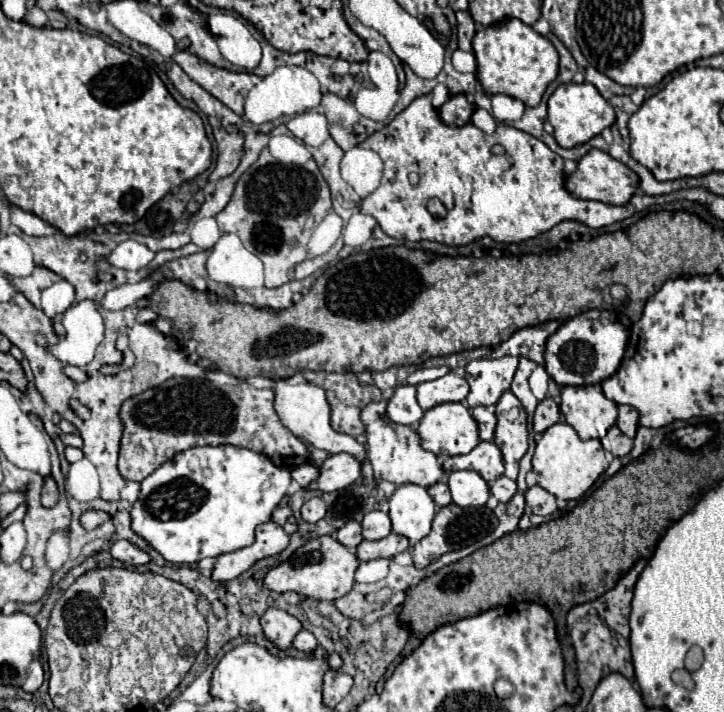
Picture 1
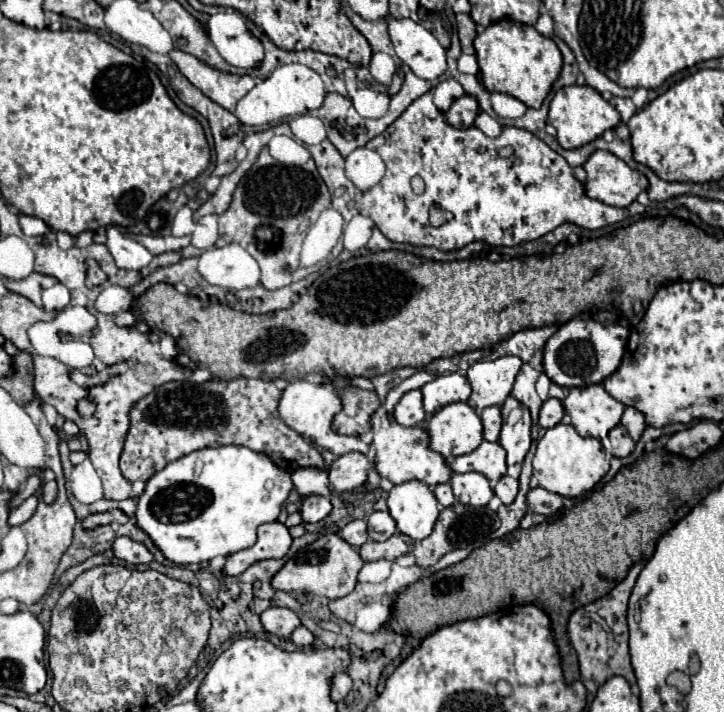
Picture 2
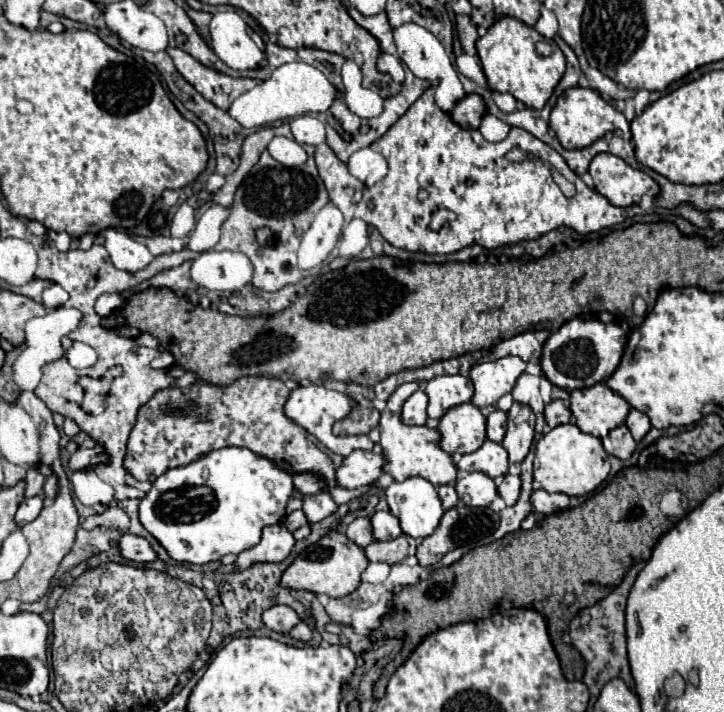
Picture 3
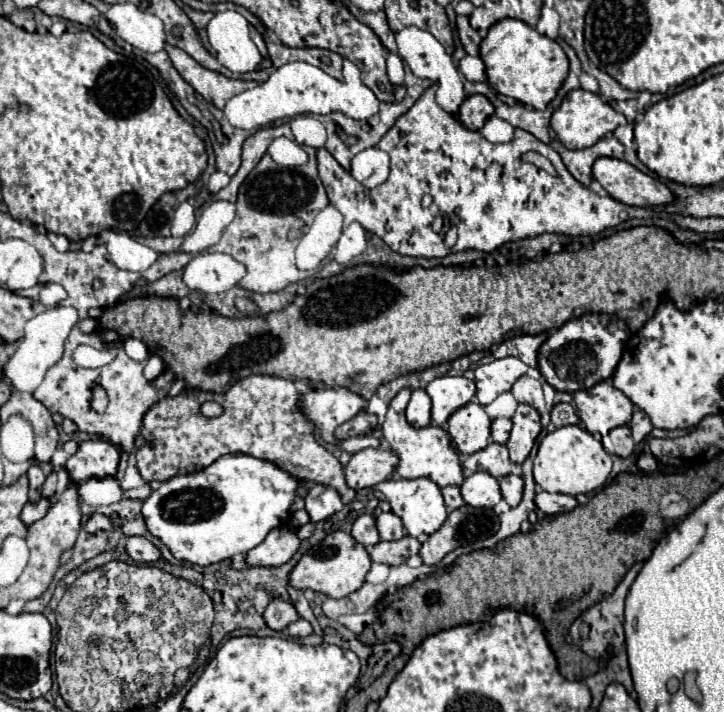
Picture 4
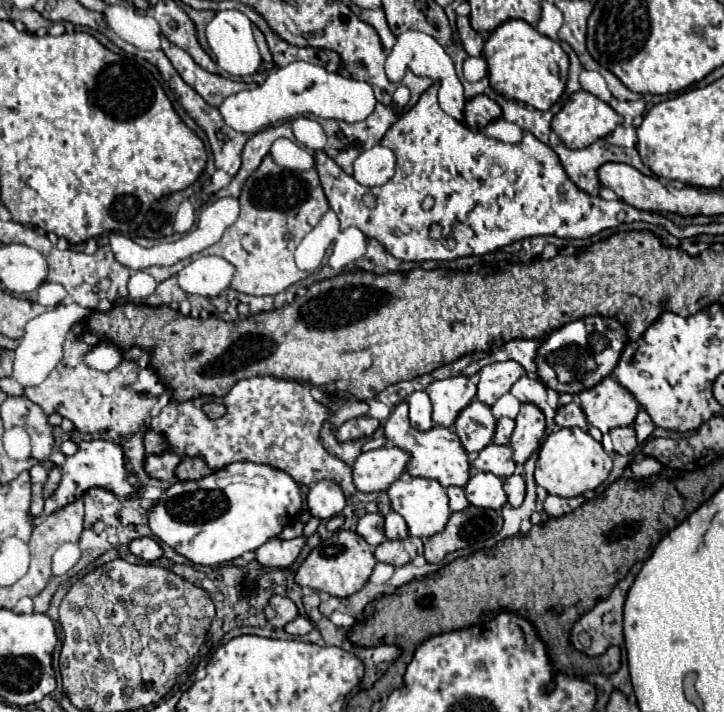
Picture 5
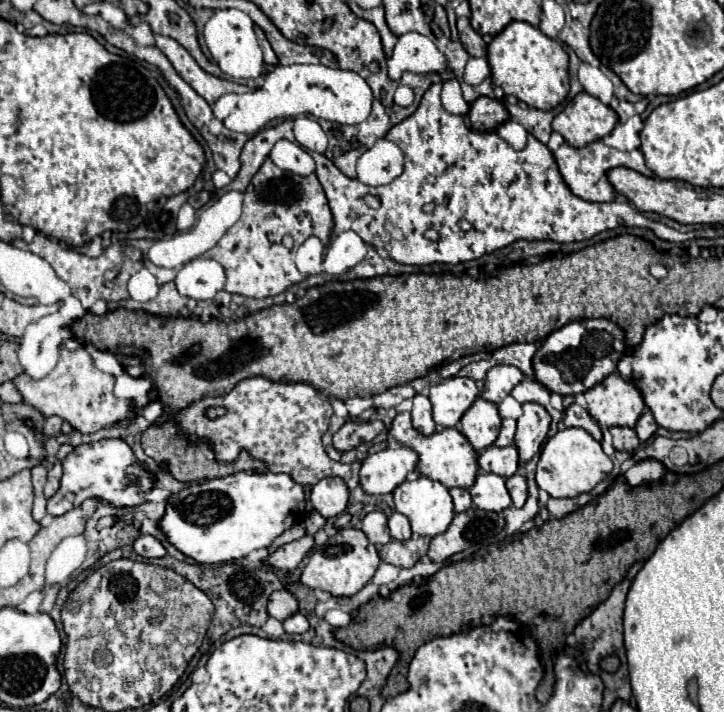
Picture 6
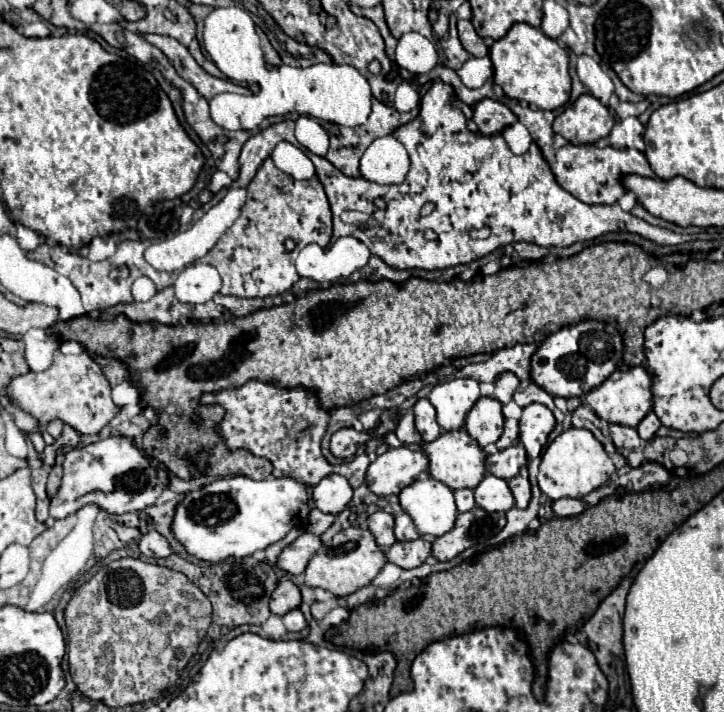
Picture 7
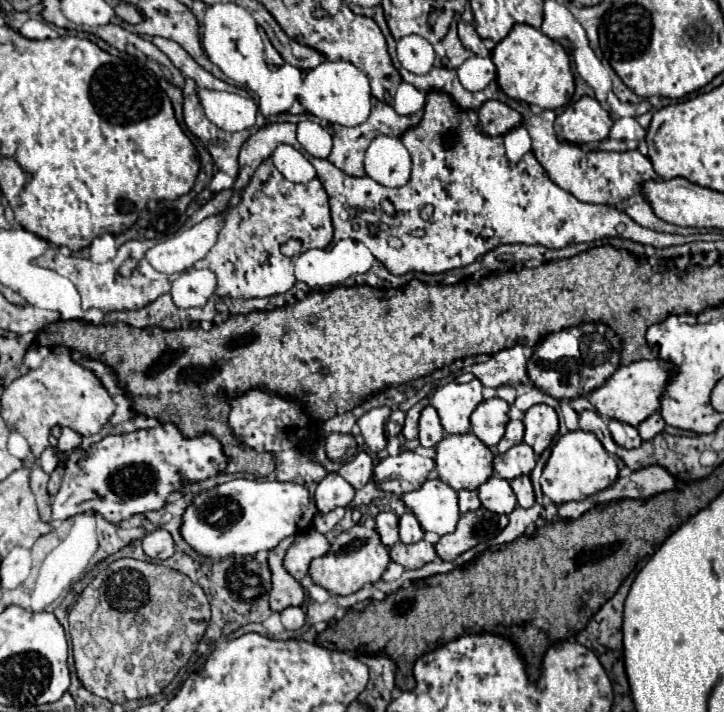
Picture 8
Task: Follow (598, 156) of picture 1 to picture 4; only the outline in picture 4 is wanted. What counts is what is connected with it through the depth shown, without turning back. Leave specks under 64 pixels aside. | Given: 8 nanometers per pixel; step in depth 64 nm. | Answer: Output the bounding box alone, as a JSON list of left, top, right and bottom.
[592,158,676,206]

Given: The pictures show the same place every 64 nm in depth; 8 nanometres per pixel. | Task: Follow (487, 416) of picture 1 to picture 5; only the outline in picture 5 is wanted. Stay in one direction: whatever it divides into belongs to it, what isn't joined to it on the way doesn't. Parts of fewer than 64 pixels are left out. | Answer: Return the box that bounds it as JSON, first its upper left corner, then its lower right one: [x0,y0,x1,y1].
[494,418,514,446]

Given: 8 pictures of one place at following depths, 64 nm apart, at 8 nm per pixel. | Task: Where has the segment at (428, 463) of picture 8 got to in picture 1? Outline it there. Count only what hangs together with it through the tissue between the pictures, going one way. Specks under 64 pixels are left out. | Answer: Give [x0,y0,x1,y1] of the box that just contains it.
[310,454,362,492]

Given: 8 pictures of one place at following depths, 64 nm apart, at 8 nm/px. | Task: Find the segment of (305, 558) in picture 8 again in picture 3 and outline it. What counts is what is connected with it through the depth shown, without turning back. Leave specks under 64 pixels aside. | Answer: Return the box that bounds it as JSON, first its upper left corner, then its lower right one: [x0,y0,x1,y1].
[236,524,296,570]

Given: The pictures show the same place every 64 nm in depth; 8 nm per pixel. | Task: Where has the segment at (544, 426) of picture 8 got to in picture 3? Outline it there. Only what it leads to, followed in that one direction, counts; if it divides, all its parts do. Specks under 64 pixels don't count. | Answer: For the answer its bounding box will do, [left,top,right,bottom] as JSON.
[502,402,536,464]

